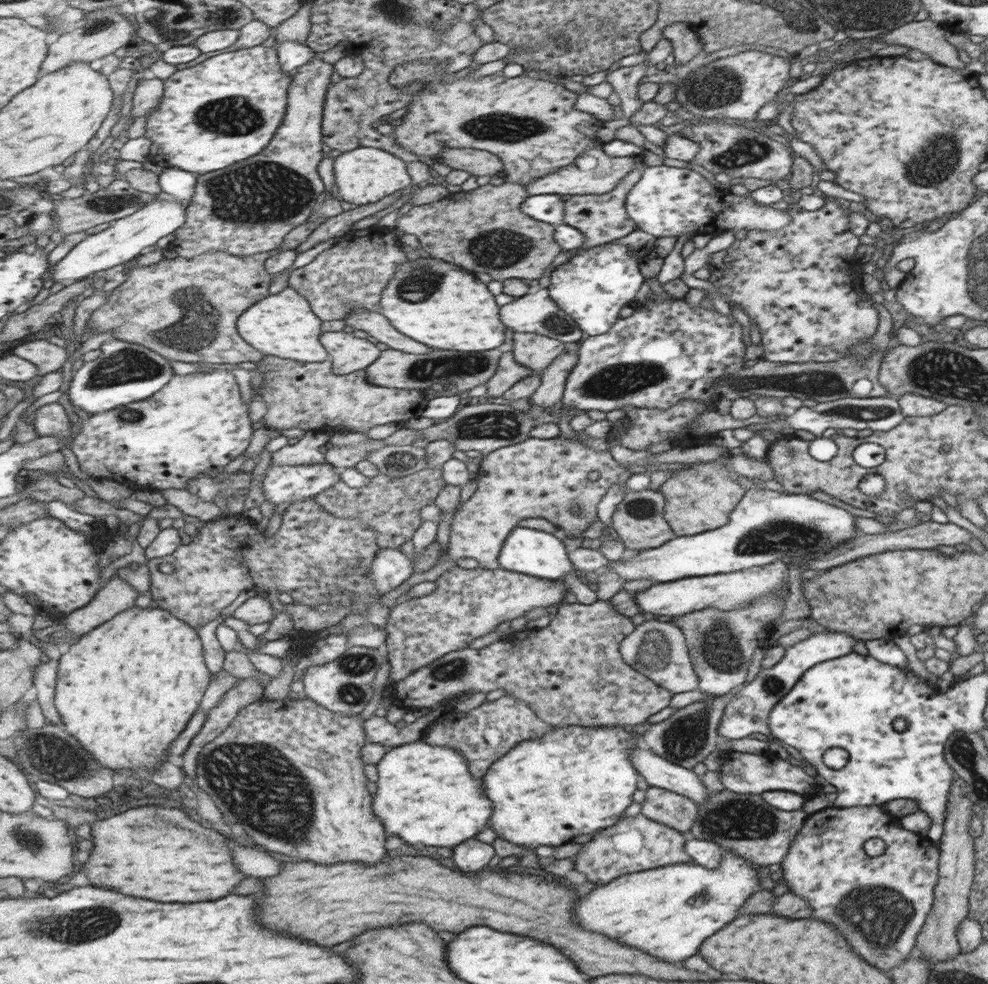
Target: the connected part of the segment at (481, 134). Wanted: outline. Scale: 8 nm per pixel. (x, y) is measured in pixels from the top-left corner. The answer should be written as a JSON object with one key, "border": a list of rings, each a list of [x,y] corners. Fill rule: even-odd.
{"border":[[[410,60],[403,66],[397,66],[389,76],[389,82],[397,88],[413,80],[426,80],[424,90],[419,90],[413,102],[405,106],[407,114],[394,123],[391,133],[397,144],[417,156],[436,159],[446,148],[485,150],[499,156],[503,164],[501,173],[509,176],[505,179],[508,183],[523,187],[535,178],[550,174],[553,169],[573,164],[593,142],[595,130],[603,124],[599,120],[597,126],[594,116],[575,109],[576,92],[551,81],[530,78],[525,73],[512,78],[494,73],[475,80],[464,76],[448,82],[449,75],[453,73],[445,74],[441,66]],[[535,120],[537,124],[533,124]]]}

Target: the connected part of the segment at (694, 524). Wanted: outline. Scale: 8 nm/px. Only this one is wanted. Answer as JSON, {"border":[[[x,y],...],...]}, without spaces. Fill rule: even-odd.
{"border":[[[726,451],[714,462],[693,463],[687,470],[674,470],[673,476],[666,479],[657,490],[666,500],[661,517],[676,537],[713,530],[725,525],[733,509],[744,496],[743,488],[736,481],[739,476],[721,466],[730,454]],[[689,496],[689,498],[687,498]],[[671,504],[671,506],[669,506]],[[689,504],[689,506],[687,506]]]}

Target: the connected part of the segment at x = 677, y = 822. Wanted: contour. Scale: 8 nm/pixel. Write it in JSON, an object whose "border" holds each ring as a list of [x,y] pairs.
{"border":[[[648,786],[644,800],[640,803],[640,814],[685,834],[698,811],[689,798],[673,791]]]}

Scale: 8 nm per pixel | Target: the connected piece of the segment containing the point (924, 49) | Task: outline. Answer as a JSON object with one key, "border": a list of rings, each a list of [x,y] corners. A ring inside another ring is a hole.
{"border":[[[924,19],[899,26],[874,41],[885,44],[900,44],[926,54],[931,61],[951,68],[965,67],[965,60],[957,56],[955,47],[944,38],[947,31],[941,24]]]}

